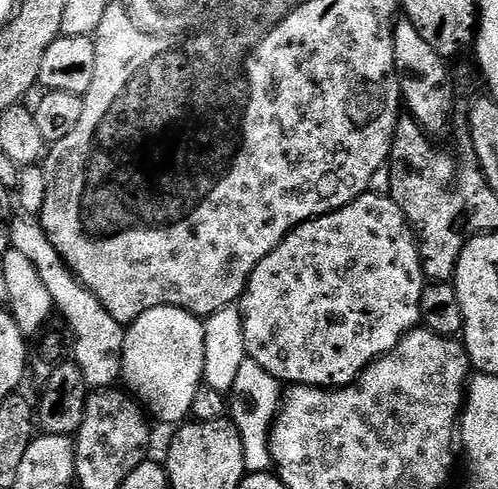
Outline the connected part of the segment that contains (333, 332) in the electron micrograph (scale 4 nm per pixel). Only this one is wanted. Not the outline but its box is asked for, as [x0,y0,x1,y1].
[239,192,427,388]

